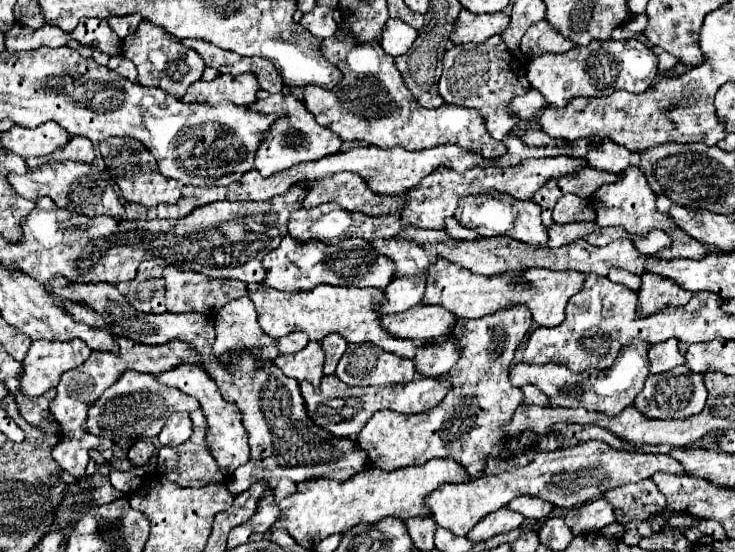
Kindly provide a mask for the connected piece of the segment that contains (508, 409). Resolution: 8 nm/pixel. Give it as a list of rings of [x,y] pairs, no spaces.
[[[510,306],[504,310],[498,310],[496,314],[490,314],[486,318],[460,318],[452,330],[452,334],[458,338],[458,346],[462,348],[460,360],[452,370],[448,370],[442,380],[448,380],[452,384],[452,392],[444,396],[444,402],[434,406],[432,410],[426,410],[424,414],[396,414],[394,410],[380,410],[376,412],[368,424],[362,428],[358,434],[358,444],[362,450],[368,452],[372,464],[380,470],[396,470],[404,466],[414,466],[414,464],[424,464],[432,458],[450,458],[464,466],[468,470],[470,478],[480,478],[484,476],[484,466],[488,458],[494,458],[496,454],[502,452],[506,438],[500,434],[500,426],[510,422],[516,406],[522,402],[522,390],[512,386],[508,380],[510,372],[510,362],[514,358],[514,350],[522,342],[522,338],[528,334],[532,326],[532,316],[526,306]]]

